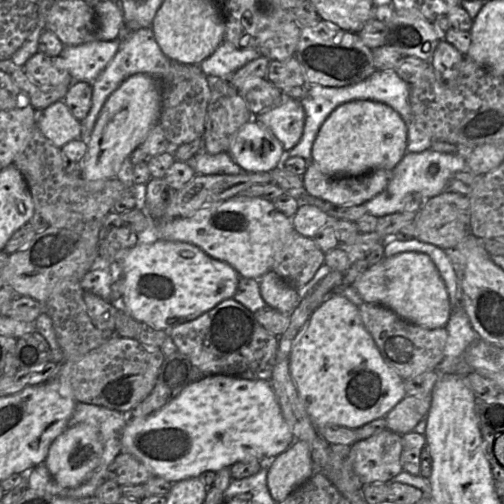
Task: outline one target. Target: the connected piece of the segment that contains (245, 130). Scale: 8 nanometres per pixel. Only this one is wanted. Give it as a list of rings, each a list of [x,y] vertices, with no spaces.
[[[252,118],[235,135],[228,154],[248,172],[269,172],[277,168],[284,152],[270,129]]]

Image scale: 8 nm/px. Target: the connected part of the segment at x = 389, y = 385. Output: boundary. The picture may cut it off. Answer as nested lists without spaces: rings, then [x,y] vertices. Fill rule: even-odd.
[[[328,295],[313,311],[301,339],[292,347],[289,372],[311,423],[317,430],[325,425],[359,428],[385,415],[405,396],[404,379],[381,356],[364,327],[358,307],[343,295]]]

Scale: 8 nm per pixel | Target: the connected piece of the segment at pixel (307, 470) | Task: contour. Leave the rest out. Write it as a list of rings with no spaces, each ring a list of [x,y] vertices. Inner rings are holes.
[[[294,440],[273,459],[268,468],[269,493],[274,501],[281,502],[315,473],[308,445],[304,441]]]

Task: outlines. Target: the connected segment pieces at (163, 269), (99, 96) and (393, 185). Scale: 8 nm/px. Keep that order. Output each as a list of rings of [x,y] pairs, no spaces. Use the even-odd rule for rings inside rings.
[[[158,239],[152,243],[137,243],[132,248],[118,251],[115,262],[122,269],[123,308],[138,322],[161,330],[170,330],[176,325],[194,320],[221,301],[233,298],[240,278],[228,263],[211,257],[191,243],[180,241]]]
[[[152,27],[141,28],[137,31],[130,32],[130,34],[125,37],[116,55],[92,83],[92,104],[88,115],[81,121],[80,139],[86,144],[88,143],[101,109],[108,97],[124,80],[138,73],[147,74],[159,80],[161,79],[161,74],[168,68],[171,61],[172,60],[163,53],[156,41]]]
[[[426,149],[422,152],[407,152],[397,166],[392,170],[392,177],[385,189],[364,203],[367,212],[377,218],[403,212],[412,194],[419,194],[422,197],[423,205],[434,196],[441,194],[448,187],[450,178],[457,172],[468,170],[466,159],[456,153],[443,153]]]

